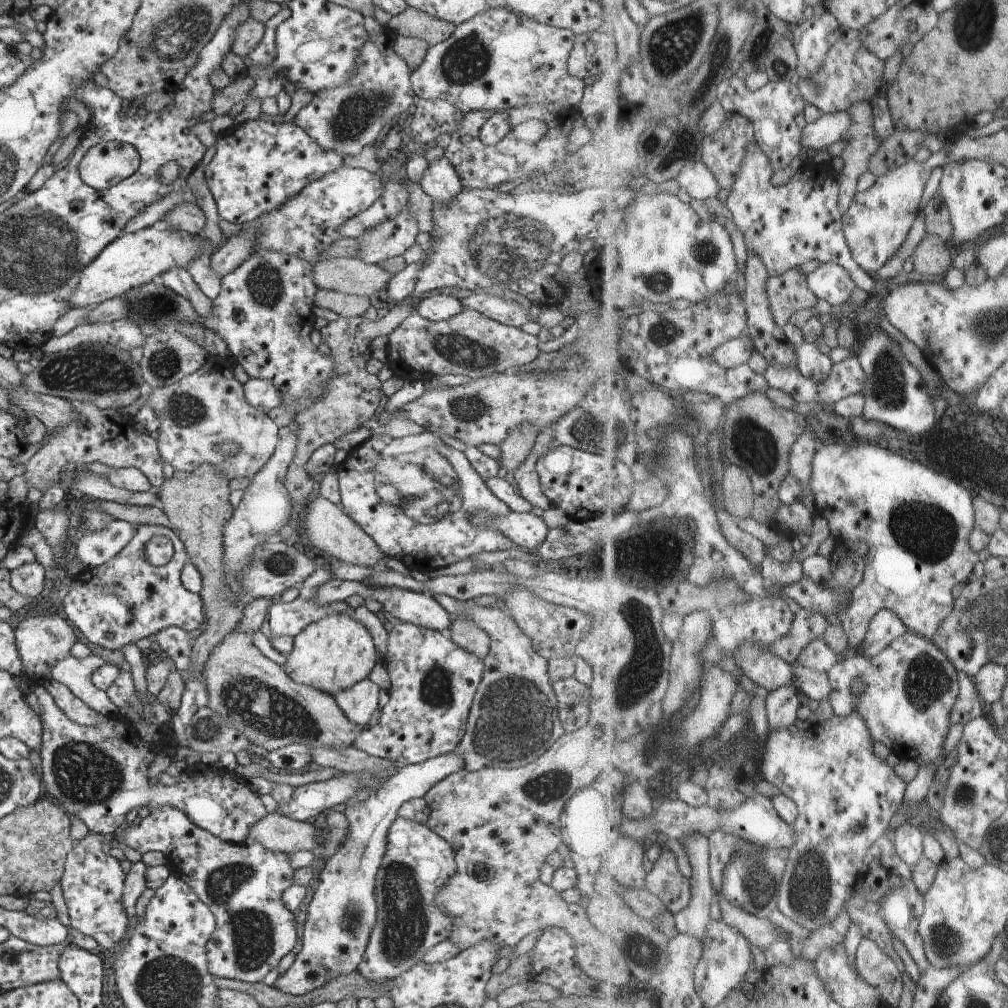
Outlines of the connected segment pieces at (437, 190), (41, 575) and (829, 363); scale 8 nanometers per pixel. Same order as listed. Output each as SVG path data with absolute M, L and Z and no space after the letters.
M444 156L428 164L420 184L436 204L448 204L463 188L458 174Z
M37 561L23 563L10 571L10 584L18 594L33 600L43 591L46 575L46 570Z
M807 342L800 345L800 350L798 350L798 354L800 354L799 368L808 378L826 381L833 374L836 362L832 356L824 354L818 346L819 342Z

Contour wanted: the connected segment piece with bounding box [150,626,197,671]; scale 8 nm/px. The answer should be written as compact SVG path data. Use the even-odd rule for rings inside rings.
M172 626L150 637L160 644L163 656L171 659L176 670L190 668L192 648L197 633L186 632L182 628Z

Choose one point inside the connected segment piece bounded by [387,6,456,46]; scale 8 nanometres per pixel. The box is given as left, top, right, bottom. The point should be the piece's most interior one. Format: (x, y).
(411, 22)

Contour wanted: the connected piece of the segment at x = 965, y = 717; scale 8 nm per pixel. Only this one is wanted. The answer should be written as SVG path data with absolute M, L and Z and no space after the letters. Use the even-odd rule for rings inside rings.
M962 671L960 682L962 691L958 704L954 708L952 720L955 724L964 724L966 726L970 722L986 716L986 698L980 692L974 675Z

